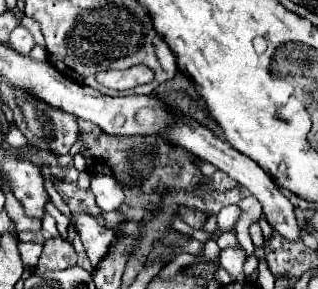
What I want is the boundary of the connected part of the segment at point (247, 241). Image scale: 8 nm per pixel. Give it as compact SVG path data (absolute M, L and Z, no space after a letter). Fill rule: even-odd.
M247 196L247 198L243 198L241 202L237 202L237 206L241 208L241 214L239 214L239 218L235 220L235 230L237 230L237 234L241 236L241 246L245 248L245 254L247 254L247 256L253 256L255 248L253 248L251 238L249 238L249 226L255 224L255 222L259 222L259 218L261 218L259 202L257 202L255 196Z

